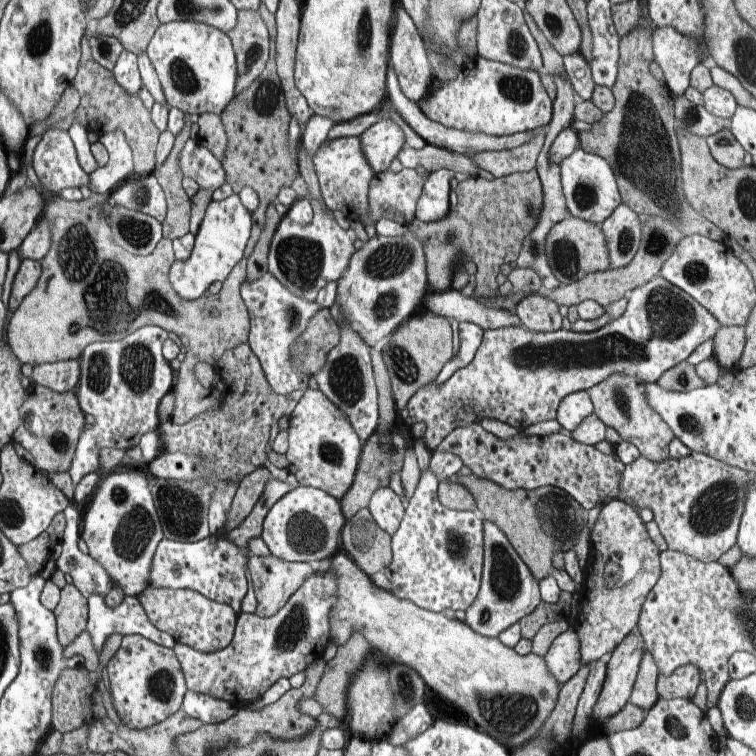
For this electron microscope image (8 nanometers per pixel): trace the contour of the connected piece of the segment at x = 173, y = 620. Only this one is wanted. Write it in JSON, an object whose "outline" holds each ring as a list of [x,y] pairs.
{"outline":[[[146,588],[138,596],[144,604],[150,622],[158,630],[173,635],[178,643],[194,647],[194,650],[204,654],[212,654],[230,646],[234,626],[237,624],[234,608],[229,603],[216,602],[190,589]]]}

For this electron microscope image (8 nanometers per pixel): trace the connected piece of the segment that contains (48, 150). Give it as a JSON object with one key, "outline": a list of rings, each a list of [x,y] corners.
{"outline":[[[48,129],[33,153],[32,169],[46,191],[59,193],[64,188],[90,186],[89,172],[78,164],[69,130]]]}

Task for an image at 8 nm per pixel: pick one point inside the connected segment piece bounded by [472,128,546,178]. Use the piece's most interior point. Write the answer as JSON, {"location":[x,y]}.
{"location":[502,163]}

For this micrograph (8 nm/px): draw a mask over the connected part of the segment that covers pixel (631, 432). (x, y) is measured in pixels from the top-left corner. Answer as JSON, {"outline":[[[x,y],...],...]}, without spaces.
{"outline":[[[612,374],[606,380],[599,382],[587,390],[594,406],[594,414],[604,422],[606,427],[612,427],[622,440],[632,442],[644,458],[652,462],[662,462],[669,457],[669,444],[675,437],[670,426],[646,400],[646,383],[626,374]]]}

